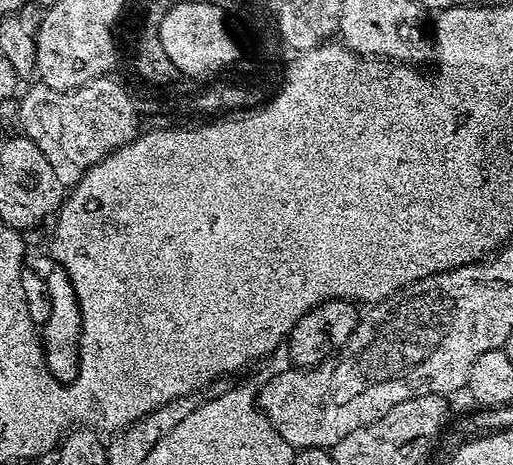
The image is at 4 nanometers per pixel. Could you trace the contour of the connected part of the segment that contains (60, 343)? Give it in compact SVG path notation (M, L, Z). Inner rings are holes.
M50 254L30 258L29 269L41 279L45 279L45 289L49 295L49 313L45 325L41 327L41 342L43 355L46 357L46 367L53 377L62 383L71 383L79 375L82 342L82 304L76 296L72 282L60 263Z

